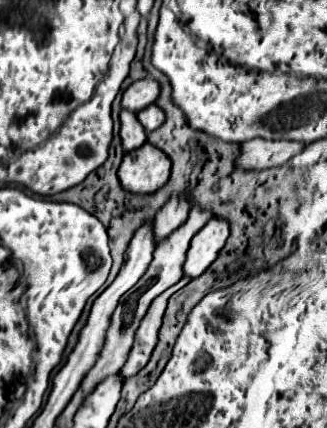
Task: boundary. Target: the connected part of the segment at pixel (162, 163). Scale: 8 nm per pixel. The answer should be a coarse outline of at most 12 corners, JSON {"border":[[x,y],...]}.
{"border":[[144,143],[128,151],[118,179],[132,193],[154,193],[170,159]]}

